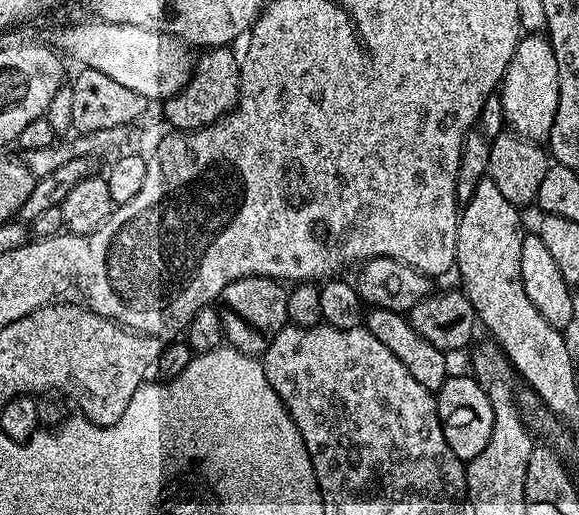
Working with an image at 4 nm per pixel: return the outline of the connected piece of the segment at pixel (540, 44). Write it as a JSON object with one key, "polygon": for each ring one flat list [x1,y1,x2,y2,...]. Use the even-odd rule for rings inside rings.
{"polygon":[[543,32,521,36,518,47,510,59,510,67,504,73,504,80,498,90,507,128,519,137,530,141,543,142,552,133,558,111,558,59,554,59,554,47]]}

